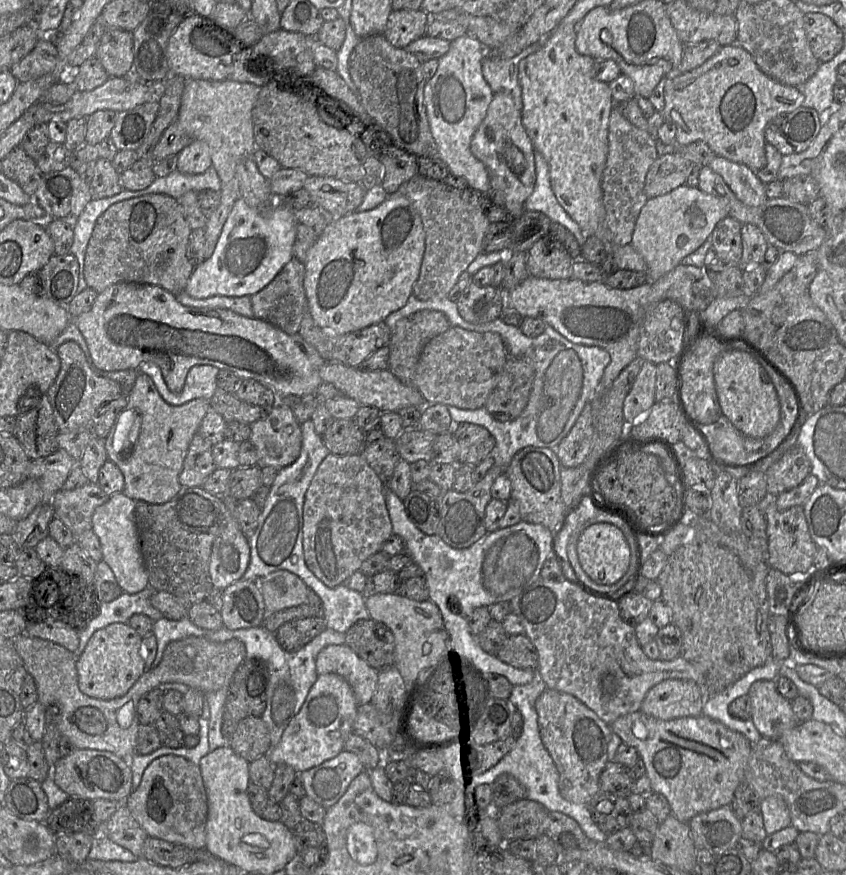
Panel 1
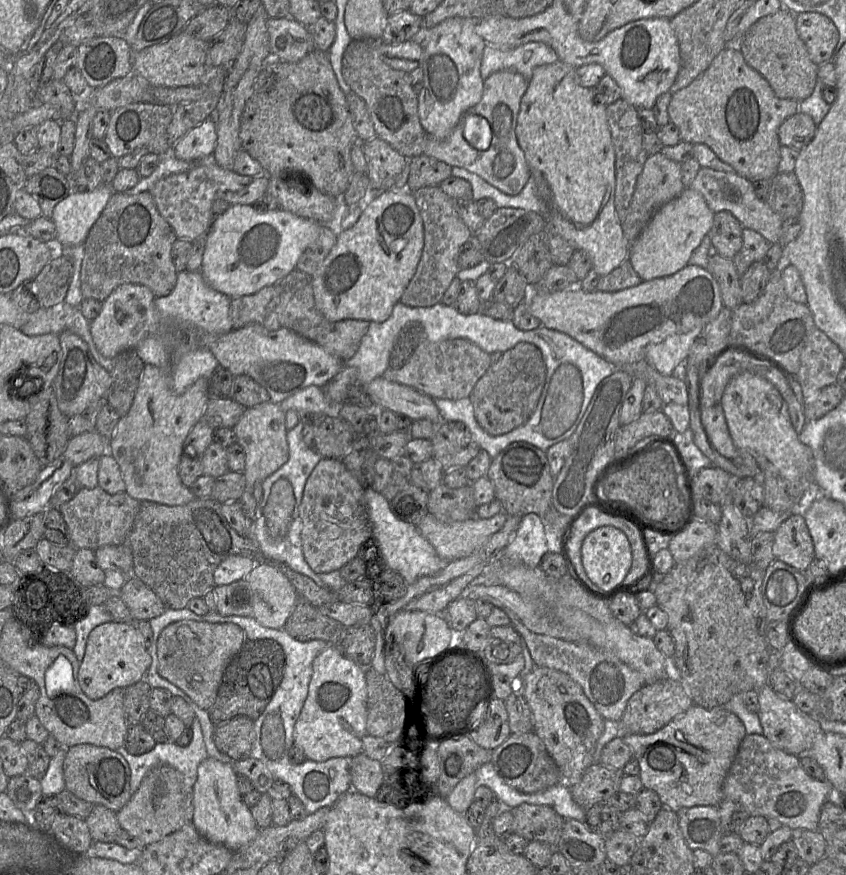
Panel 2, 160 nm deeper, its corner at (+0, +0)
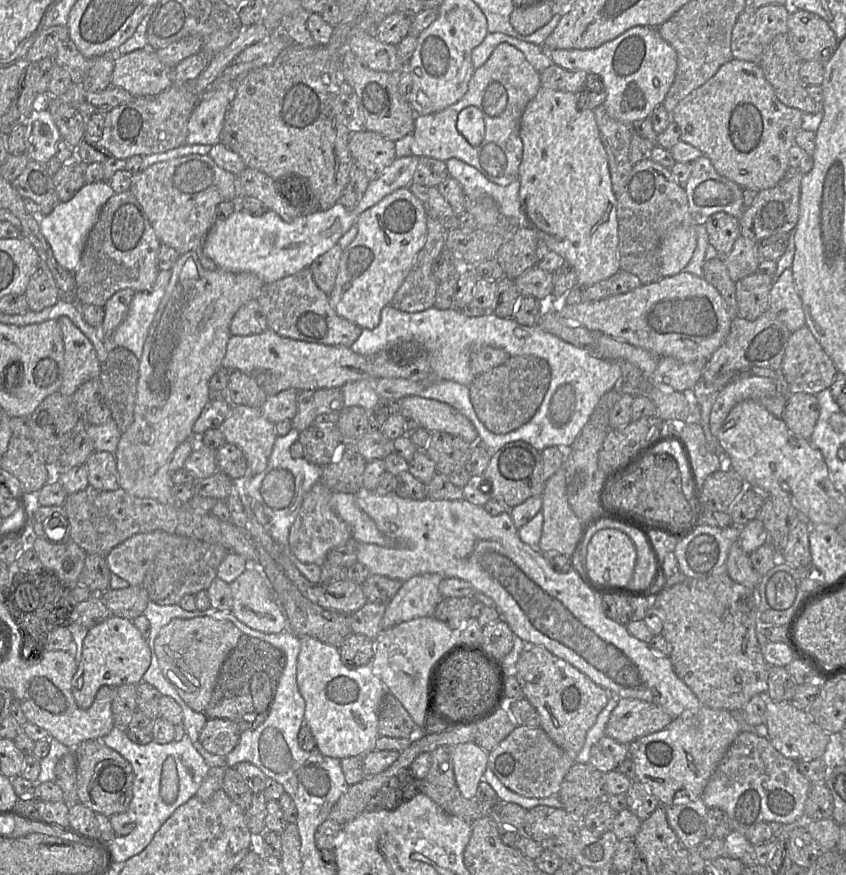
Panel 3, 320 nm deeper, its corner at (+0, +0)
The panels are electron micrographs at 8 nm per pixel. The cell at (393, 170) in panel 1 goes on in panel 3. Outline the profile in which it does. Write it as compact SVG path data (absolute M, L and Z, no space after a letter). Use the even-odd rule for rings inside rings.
M368 130L351 134L349 150L353 163L363 170L369 181L376 180L397 158L395 142Z

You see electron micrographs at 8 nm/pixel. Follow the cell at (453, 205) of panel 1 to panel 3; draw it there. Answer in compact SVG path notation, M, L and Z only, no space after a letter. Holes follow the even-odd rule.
M427 217L427 239L412 269L392 298L391 305L405 312L419 312L434 306L438 282L432 267L445 249L448 234L438 221Z

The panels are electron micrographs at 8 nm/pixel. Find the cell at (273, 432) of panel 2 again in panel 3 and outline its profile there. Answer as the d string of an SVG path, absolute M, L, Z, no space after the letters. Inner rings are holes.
M233 405L231 413L219 427L226 443L237 445L244 452L249 465L249 475L257 475L266 469L278 437L275 425L264 417L261 408Z

